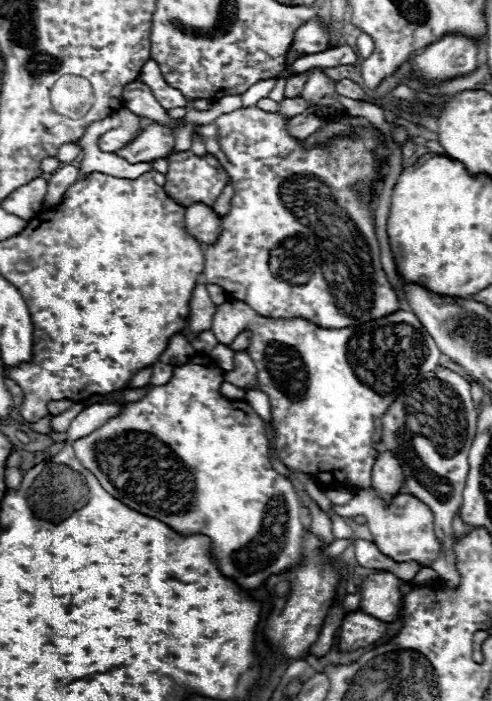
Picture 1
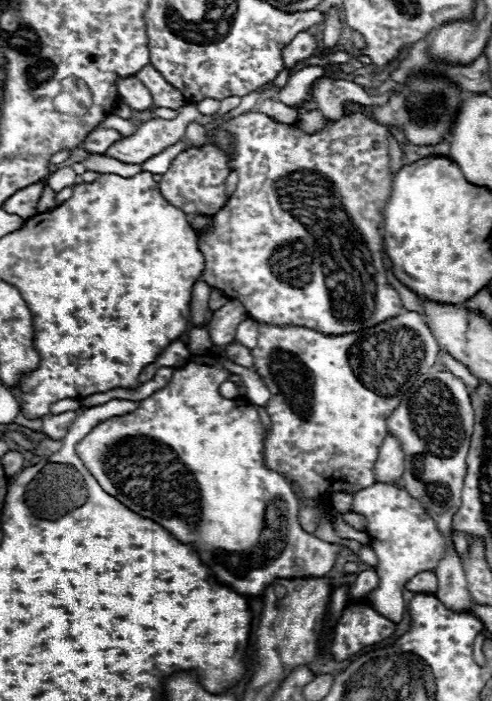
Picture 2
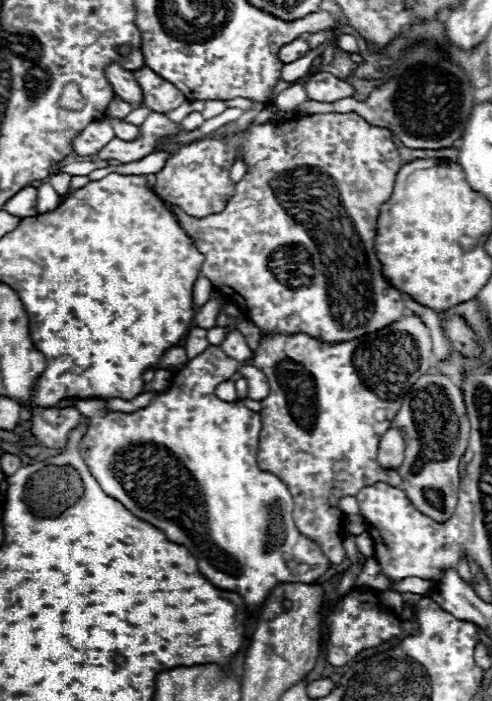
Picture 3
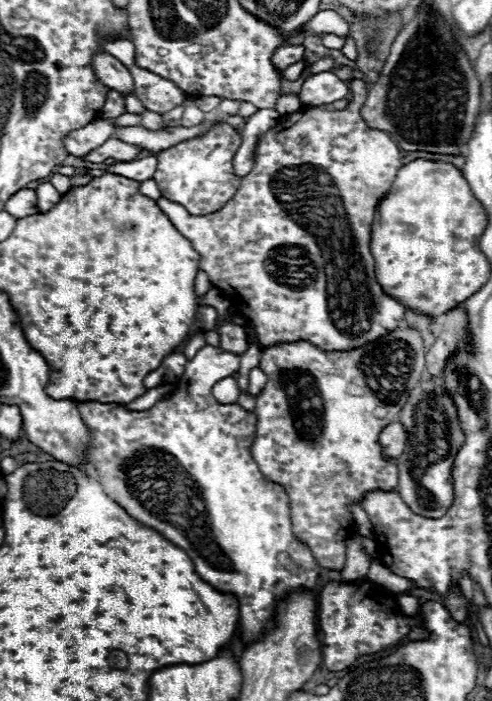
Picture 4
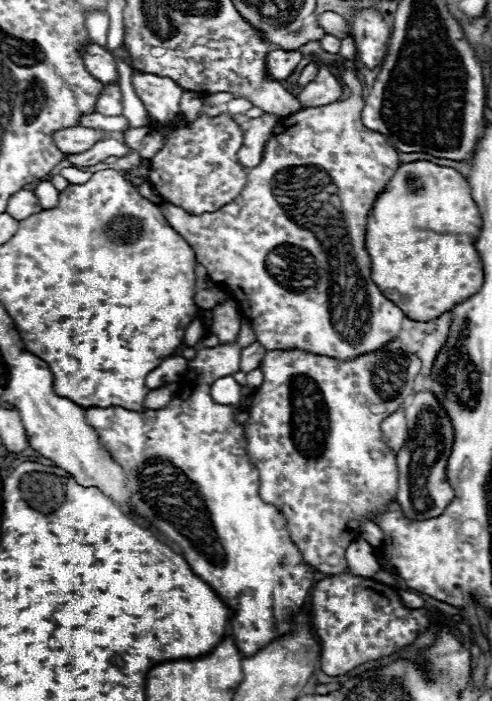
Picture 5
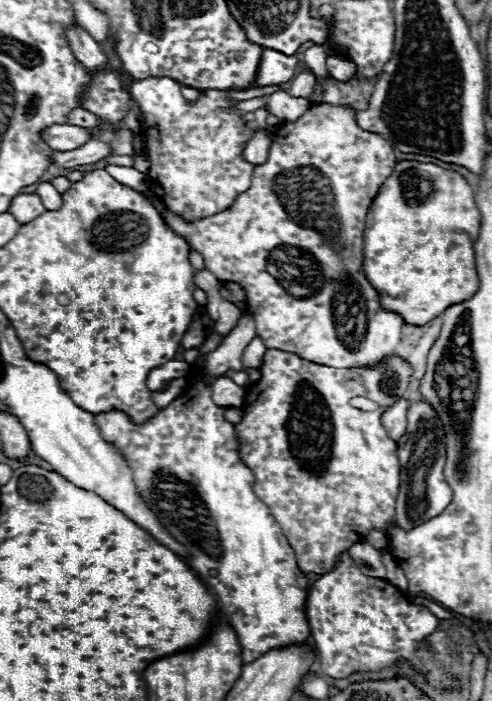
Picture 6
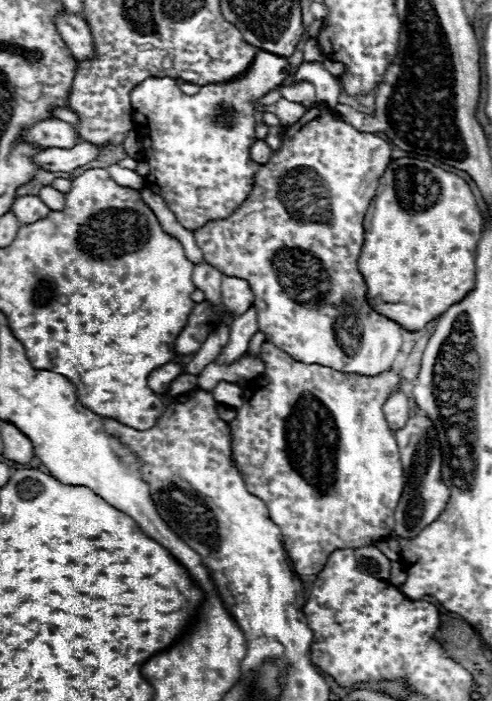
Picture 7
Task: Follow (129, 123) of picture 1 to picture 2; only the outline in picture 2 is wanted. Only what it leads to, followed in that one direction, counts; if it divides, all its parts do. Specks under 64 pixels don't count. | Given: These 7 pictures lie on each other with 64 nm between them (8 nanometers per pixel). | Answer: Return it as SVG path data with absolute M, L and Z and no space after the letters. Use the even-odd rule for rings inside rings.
M98 124L92 132L88 132L88 136L82 140L80 148L86 150L88 154L104 154L108 150L110 144L114 144L116 140L120 140L122 136L112 130L112 128L104 128L102 124Z

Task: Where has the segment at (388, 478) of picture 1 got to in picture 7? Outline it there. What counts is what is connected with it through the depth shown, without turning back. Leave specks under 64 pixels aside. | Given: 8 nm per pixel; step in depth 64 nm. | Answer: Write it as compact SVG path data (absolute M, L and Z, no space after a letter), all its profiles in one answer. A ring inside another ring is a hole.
M396 390L388 396L388 400L382 406L384 410L384 418L388 422L388 426L392 426L392 430L398 430L406 424L408 420L408 398L402 390Z

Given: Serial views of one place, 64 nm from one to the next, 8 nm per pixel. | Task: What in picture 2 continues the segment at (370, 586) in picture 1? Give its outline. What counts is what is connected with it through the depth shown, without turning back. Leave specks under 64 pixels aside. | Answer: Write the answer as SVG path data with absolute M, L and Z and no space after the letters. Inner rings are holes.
M378 482L356 492L352 512L366 516L366 532L370 534L370 546L378 558L376 570L380 576L380 586L372 590L368 598L374 610L384 614L388 620L400 622L406 611L404 584L420 572L434 572L448 548L448 542L420 502L396 486Z

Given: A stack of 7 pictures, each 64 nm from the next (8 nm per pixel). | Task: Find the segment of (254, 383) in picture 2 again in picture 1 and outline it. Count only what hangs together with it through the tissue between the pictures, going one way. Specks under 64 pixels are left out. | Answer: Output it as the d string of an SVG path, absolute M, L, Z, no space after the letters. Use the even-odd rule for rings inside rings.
M218 344L212 352L210 352L210 356L216 360L216 364L222 368L222 370L234 370L234 362L232 362L232 350L228 348L228 346L224 346L224 344ZM250 388L246 390L244 400L264 418L270 420L270 404L268 404L268 394L264 394L260 388Z

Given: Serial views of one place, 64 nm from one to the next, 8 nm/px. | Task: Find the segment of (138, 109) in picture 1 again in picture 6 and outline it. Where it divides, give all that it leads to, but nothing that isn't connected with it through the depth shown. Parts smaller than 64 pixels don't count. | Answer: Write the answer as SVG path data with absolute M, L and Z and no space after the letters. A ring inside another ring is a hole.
M80 24L76 26L70 26L66 30L66 38L68 38L68 44L72 46L72 52L76 54L76 60L82 62L88 70L94 70L94 68L102 68L106 64L106 54L102 52L100 44L88 34L88 30L84 30Z

